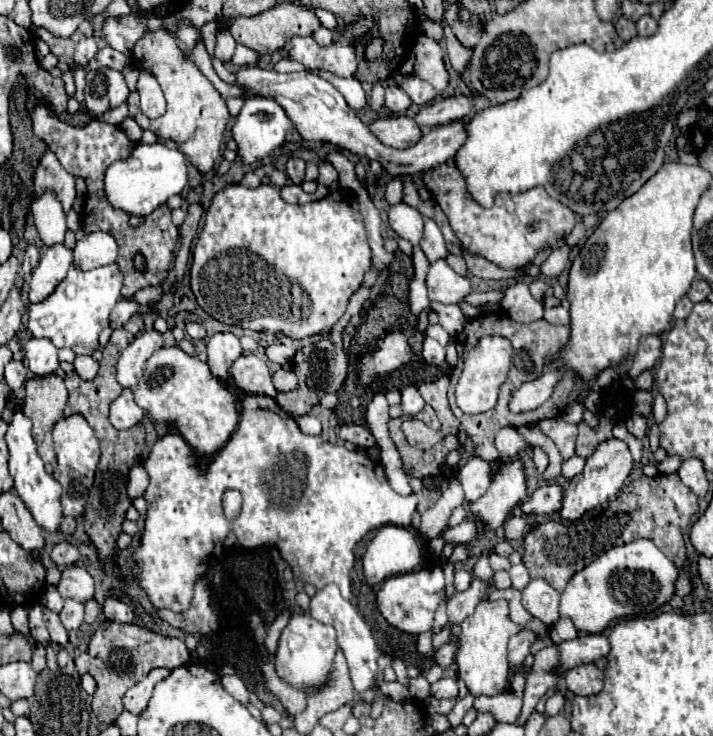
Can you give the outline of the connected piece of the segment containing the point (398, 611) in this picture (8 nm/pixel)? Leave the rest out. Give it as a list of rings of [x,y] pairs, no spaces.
[[[420,569],[404,575],[394,575],[380,585],[378,591],[378,609],[384,619],[406,633],[426,633],[434,623],[434,611],[440,603],[440,593],[444,595],[444,573],[442,569]]]

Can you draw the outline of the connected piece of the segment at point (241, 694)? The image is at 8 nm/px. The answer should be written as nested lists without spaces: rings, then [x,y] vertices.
[[[224,675],[224,677],[222,677],[222,685],[224,685],[224,689],[226,689],[234,699],[238,699],[242,705],[248,703],[248,689],[246,689],[246,685],[242,683],[242,679],[240,679],[238,675]]]

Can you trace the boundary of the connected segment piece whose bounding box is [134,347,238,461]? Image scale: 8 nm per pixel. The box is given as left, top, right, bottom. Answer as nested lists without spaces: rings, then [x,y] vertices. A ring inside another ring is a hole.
[[[162,347],[146,361],[144,375],[134,389],[134,397],[136,403],[156,421],[176,423],[180,435],[202,461],[218,453],[238,425],[236,397],[210,373],[204,361],[186,355],[180,347]]]

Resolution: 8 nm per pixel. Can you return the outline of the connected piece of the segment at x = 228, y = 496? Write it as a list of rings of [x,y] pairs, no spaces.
[[[226,491],[226,493],[224,493],[222,502],[222,506],[224,507],[224,512],[227,518],[235,519],[239,516],[242,503],[242,496],[239,491]]]

